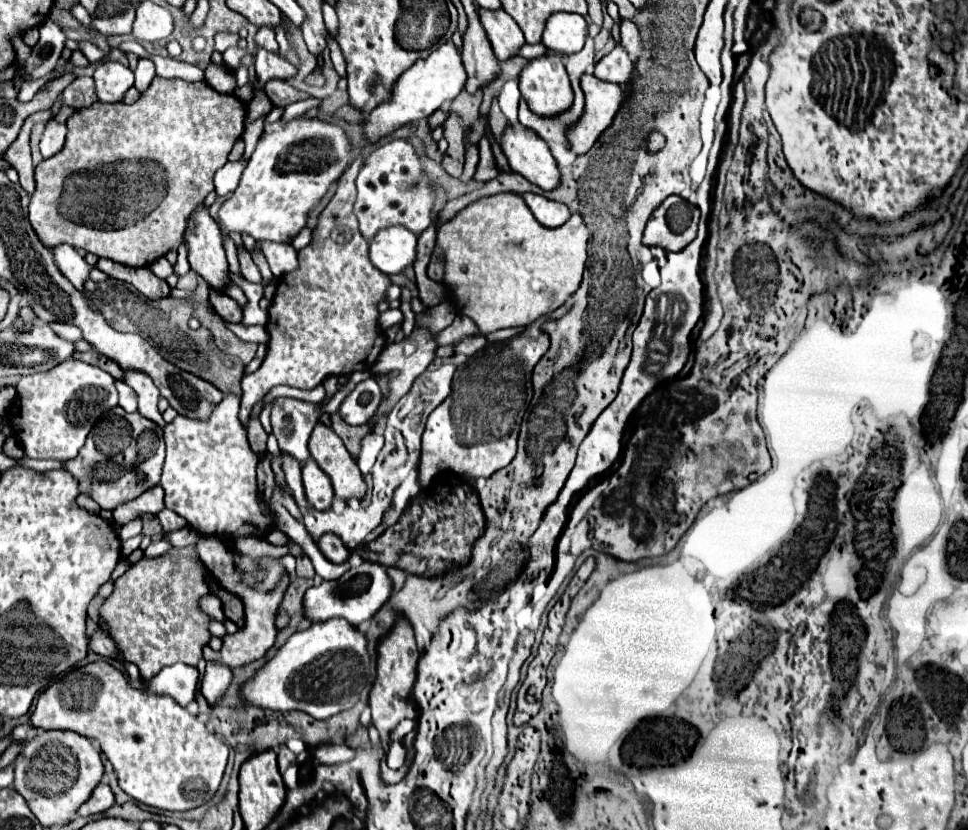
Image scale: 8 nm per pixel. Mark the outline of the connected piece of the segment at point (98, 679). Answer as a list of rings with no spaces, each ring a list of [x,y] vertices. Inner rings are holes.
[[[98,659],[78,669],[70,669],[58,681],[54,681],[38,697],[30,721],[34,727],[70,729],[84,737],[94,737],[100,743],[104,755],[114,765],[122,791],[144,805],[164,811],[188,811],[208,803],[218,791],[228,763],[226,743],[220,741],[216,735],[212,735],[198,717],[190,715],[170,697],[148,695],[132,687],[130,681],[122,675],[122,671],[118,671],[104,659]],[[194,741],[198,743],[198,757],[202,757],[202,771],[194,771]]]

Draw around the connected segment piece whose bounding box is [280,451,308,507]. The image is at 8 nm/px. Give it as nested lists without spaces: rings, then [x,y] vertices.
[[[280,451],[280,461],[282,461],[282,471],[286,475],[286,483],[292,489],[292,495],[300,507],[308,507],[308,501],[304,497],[304,487],[302,487],[302,477],[300,477],[300,463],[294,457],[288,457],[288,453]]]

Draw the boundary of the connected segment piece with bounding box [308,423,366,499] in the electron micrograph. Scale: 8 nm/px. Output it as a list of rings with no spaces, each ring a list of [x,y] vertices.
[[[318,423],[314,427],[312,437],[308,441],[308,451],[312,459],[320,465],[320,469],[324,469],[324,473],[330,477],[334,493],[338,497],[364,497],[366,485],[362,473],[346,451],[340,437],[328,425]]]

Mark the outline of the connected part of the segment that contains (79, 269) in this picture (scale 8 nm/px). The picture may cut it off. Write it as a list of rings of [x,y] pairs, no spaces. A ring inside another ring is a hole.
[[[56,245],[56,249],[52,251],[60,271],[72,281],[72,285],[76,285],[76,289],[84,291],[84,281],[88,279],[88,273],[92,267],[84,261],[84,257],[76,253],[72,245]]]

